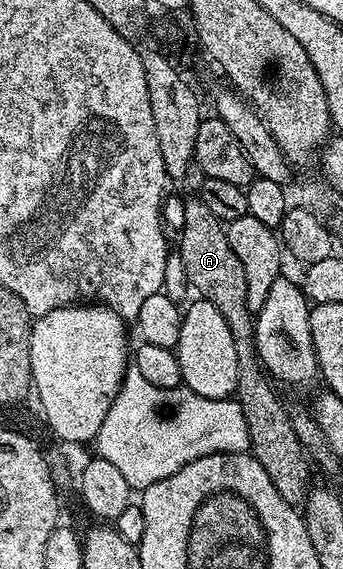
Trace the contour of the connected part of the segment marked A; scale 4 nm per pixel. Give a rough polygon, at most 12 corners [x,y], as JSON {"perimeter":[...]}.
{"perimeter":[[198,195],[179,231],[190,287],[237,346],[250,453],[277,494],[307,499],[312,465],[265,378],[245,268]]}

